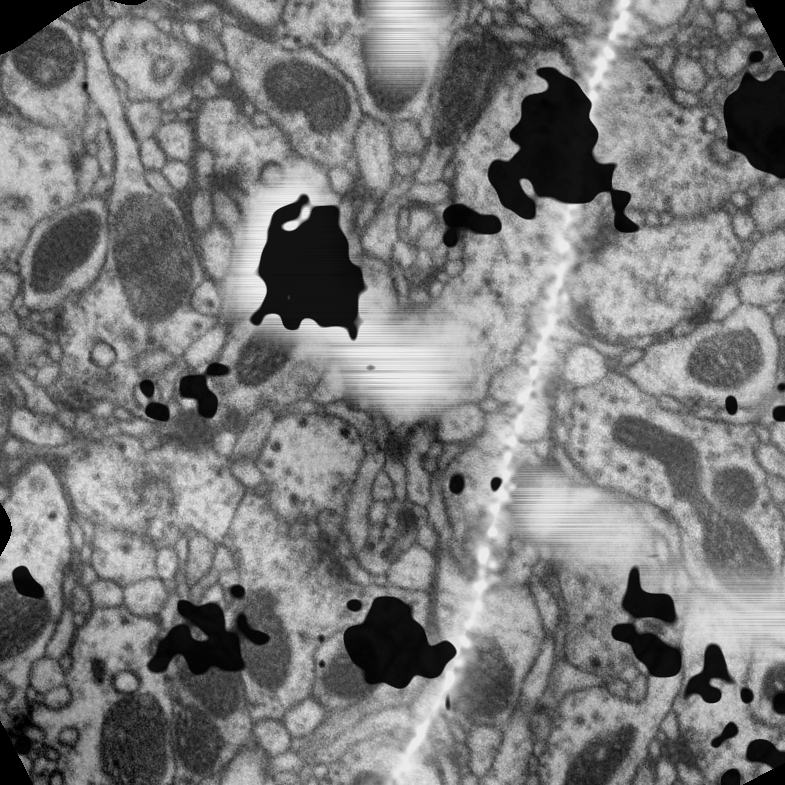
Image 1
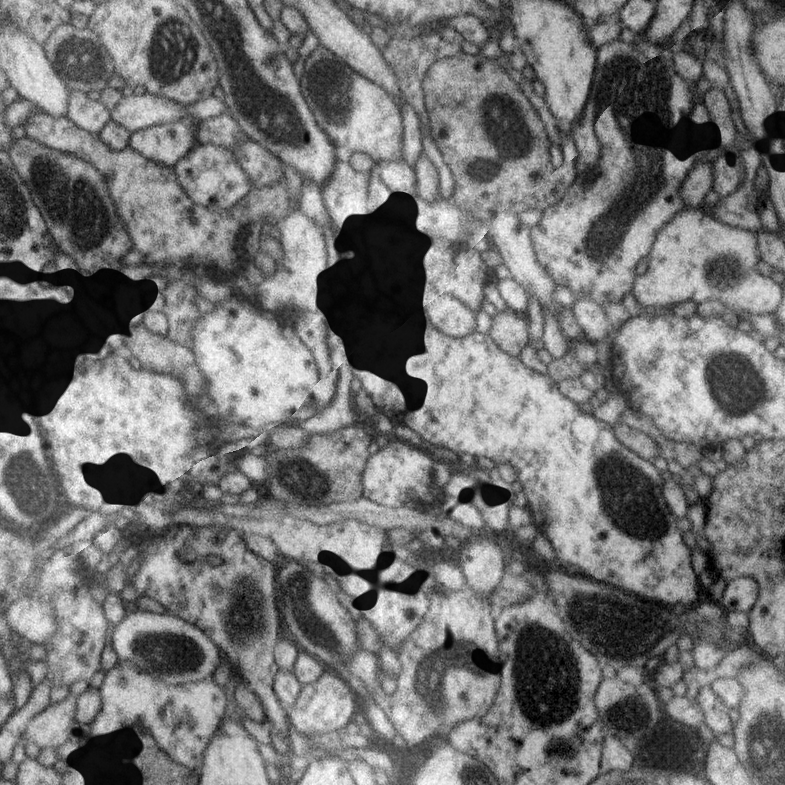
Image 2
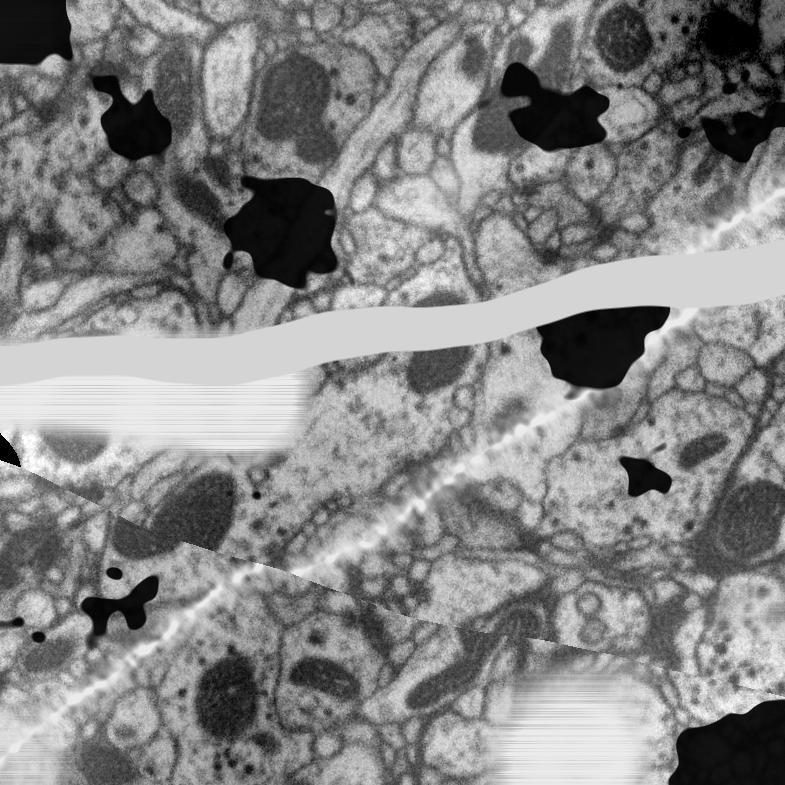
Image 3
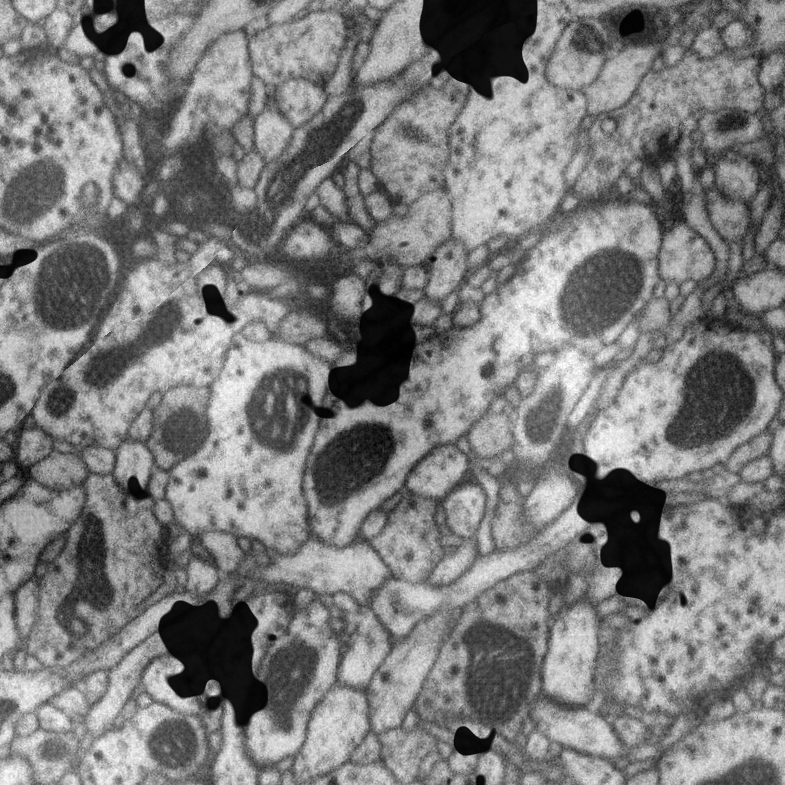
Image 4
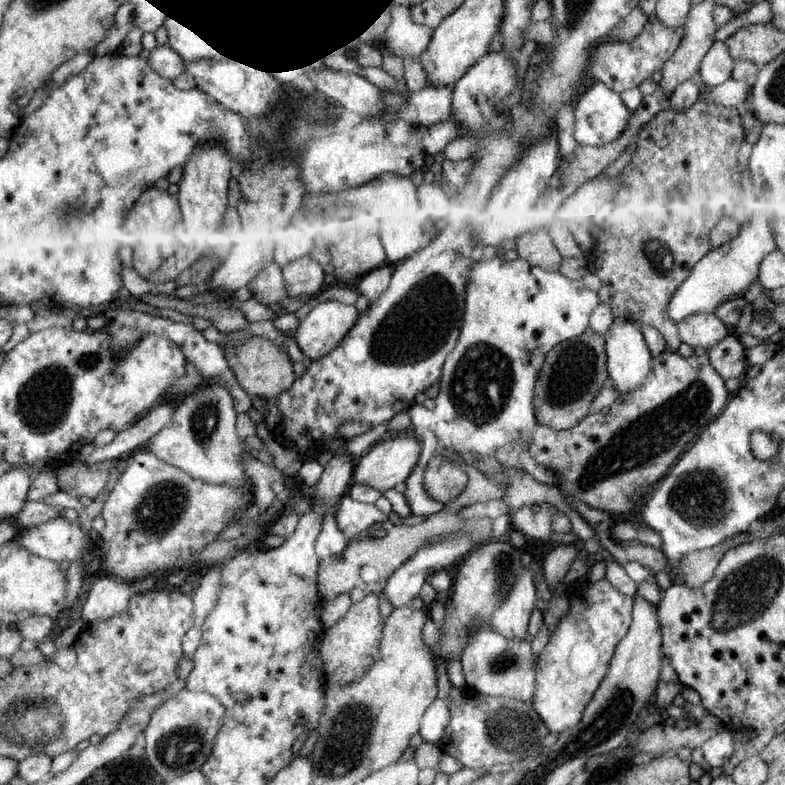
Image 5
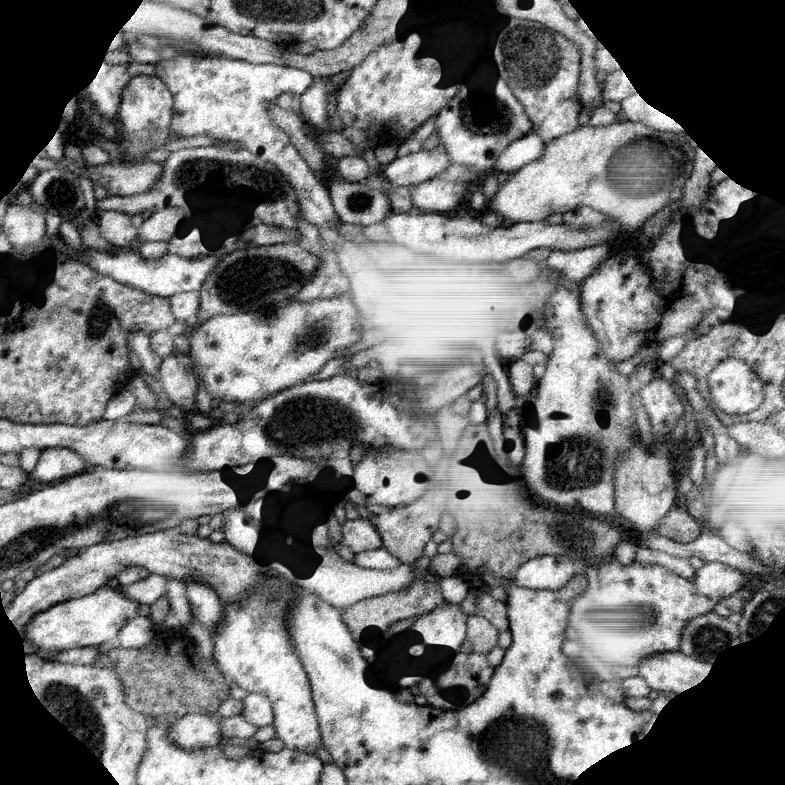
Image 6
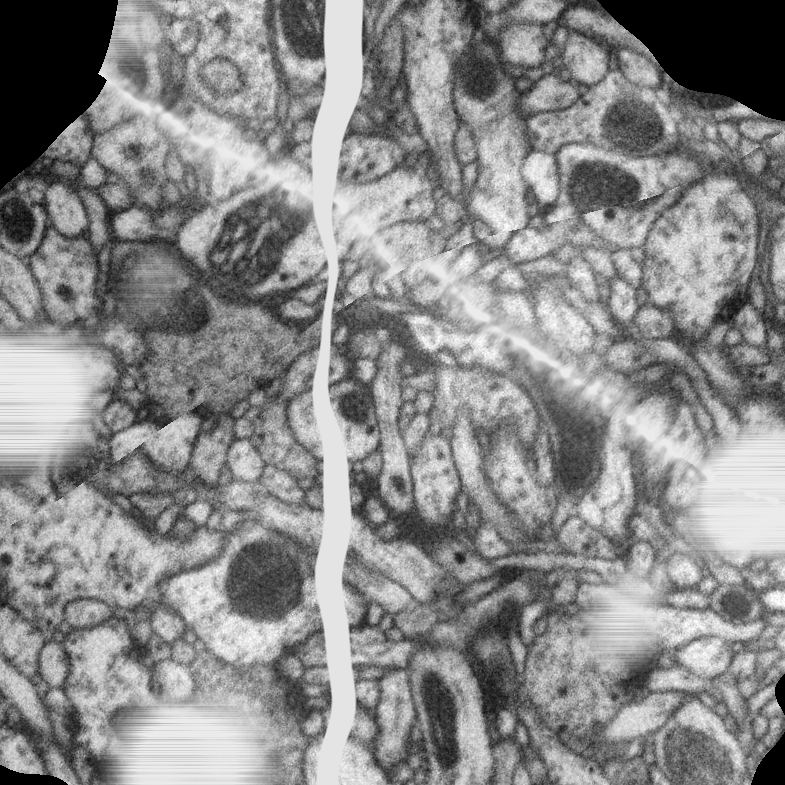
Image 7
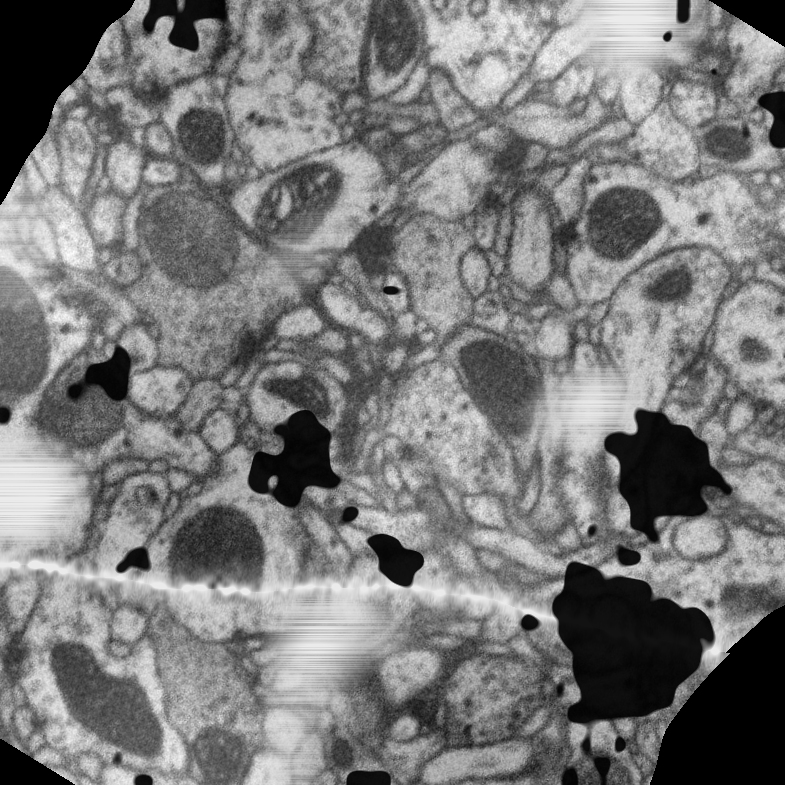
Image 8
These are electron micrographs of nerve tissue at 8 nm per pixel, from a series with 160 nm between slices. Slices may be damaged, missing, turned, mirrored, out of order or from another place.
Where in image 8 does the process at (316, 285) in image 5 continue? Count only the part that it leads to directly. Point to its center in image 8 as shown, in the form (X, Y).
(228, 561)

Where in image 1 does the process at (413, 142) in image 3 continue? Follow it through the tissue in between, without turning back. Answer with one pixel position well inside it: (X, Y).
(518, 571)

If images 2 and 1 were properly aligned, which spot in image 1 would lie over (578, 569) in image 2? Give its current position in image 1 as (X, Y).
(466, 140)

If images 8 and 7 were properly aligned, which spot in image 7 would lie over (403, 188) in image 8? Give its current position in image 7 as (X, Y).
(362, 197)

